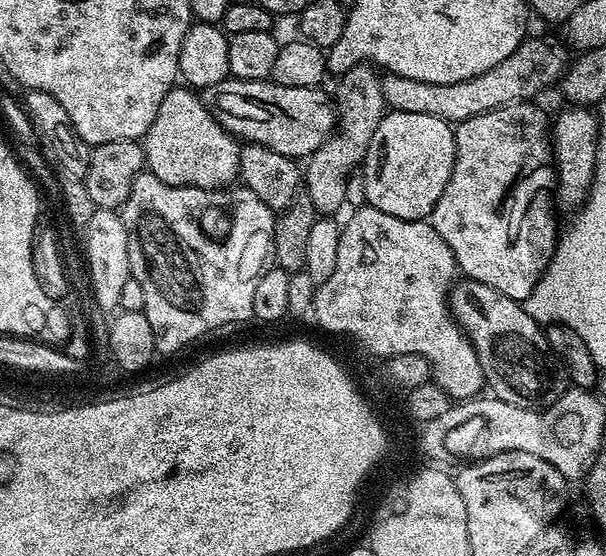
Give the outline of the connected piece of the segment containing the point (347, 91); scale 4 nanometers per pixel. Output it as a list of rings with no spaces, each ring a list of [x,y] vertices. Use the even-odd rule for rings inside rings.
[[[368,62],[351,66],[342,76],[336,77],[337,89],[332,89],[331,96],[337,109],[337,127],[323,146],[308,157],[306,164],[309,165],[303,168],[303,192],[311,198],[318,214],[337,214],[333,212],[345,204],[349,177],[362,167],[371,137],[387,111],[381,79],[378,69]]]

